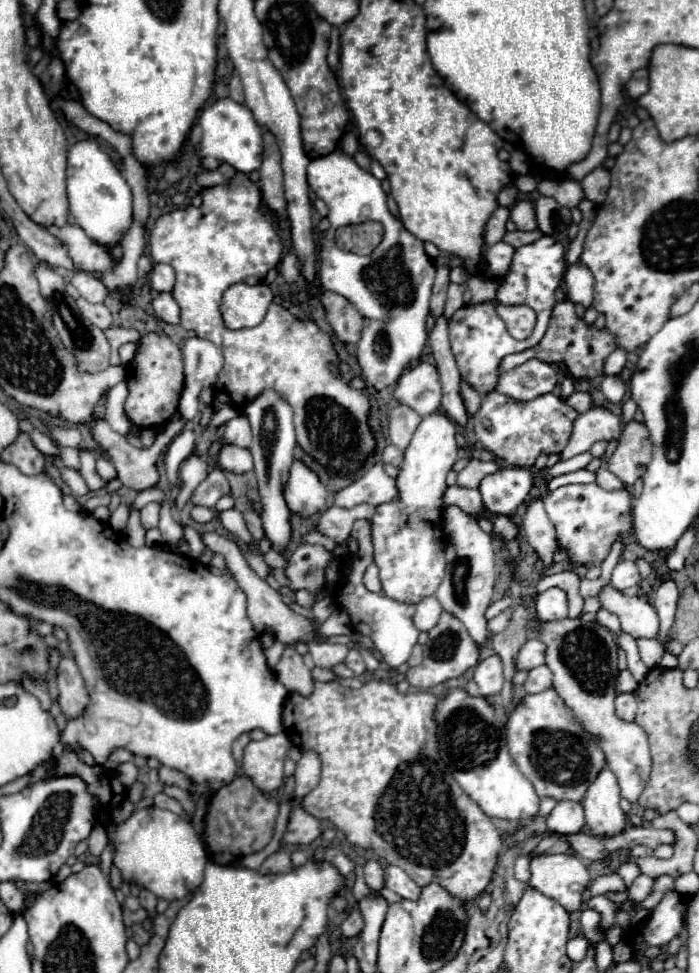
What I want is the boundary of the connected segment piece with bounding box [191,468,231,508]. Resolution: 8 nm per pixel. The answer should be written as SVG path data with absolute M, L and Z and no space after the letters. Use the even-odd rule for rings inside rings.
M215 468L215 470L209 472L209 476L195 488L195 492L191 494L191 502L197 504L197 506L213 508L215 502L217 502L221 496L225 496L225 494L231 494L229 482L227 482L225 474Z

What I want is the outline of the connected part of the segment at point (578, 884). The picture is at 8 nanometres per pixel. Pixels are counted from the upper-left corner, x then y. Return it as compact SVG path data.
M573 854L535 856L531 860L531 882L535 890L557 900L567 912L581 908L583 890L591 878L581 860Z

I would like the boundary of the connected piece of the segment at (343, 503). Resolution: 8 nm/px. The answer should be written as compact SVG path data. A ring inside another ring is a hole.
M375 464L363 476L359 476L347 488L343 488L335 494L335 506L353 508L361 502L367 502L371 506L379 506L383 502L393 500L395 496L397 496L395 480L389 478L381 470L381 464Z

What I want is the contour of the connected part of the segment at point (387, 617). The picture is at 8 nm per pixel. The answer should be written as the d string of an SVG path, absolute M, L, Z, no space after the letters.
M357 520L353 526L351 536L355 536L359 540L359 552L349 556L347 562L347 586L341 588L339 594L339 606L343 606L351 618L351 626L361 632L367 634L369 638L373 638L375 648L381 652L383 660L391 666L391 668L399 668L403 662L409 660L413 646L417 644L419 638L419 630L413 624L413 612L415 612L415 604L399 604L391 598L387 598L385 594L373 594L363 586L363 572L365 568L373 562L373 544L371 544L371 524L369 520Z

